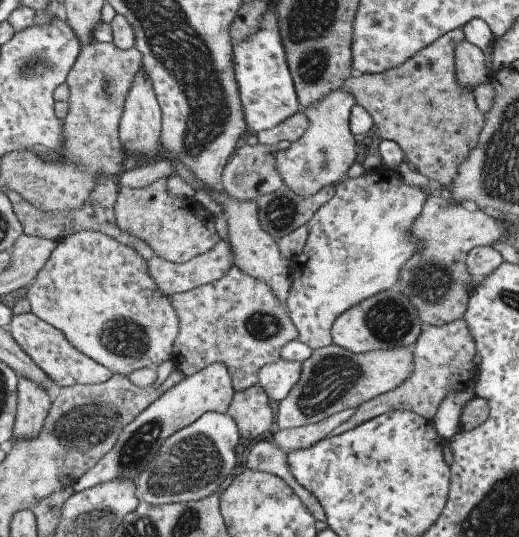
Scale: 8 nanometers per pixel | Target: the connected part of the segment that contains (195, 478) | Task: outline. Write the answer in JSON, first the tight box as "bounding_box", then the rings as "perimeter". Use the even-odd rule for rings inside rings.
{"bounding_box":[133,412,240,506],"perimeter":[[[204,412],[160,444],[160,449],[152,461],[133,481],[136,497],[151,506],[174,502],[198,502],[207,498],[215,493],[228,475],[231,475],[234,447],[240,439],[235,419],[232,419],[231,415],[227,412]]]}

